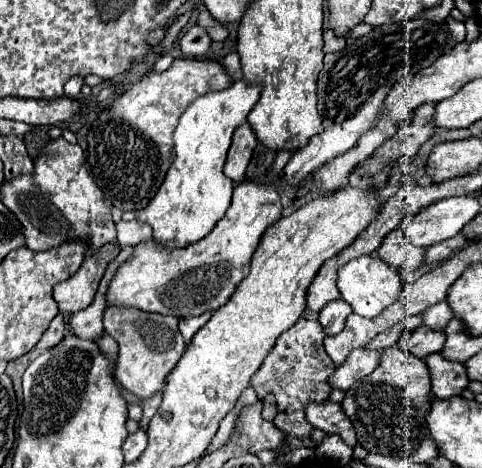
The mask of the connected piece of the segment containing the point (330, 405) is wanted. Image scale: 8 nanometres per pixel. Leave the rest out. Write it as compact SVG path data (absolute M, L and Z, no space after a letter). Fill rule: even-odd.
M321 402L321 404L307 404L307 422L313 428L323 430L325 434L335 434L339 438L343 438L343 442L347 446L355 446L355 430L351 426L351 422L347 420L341 404L335 402Z

